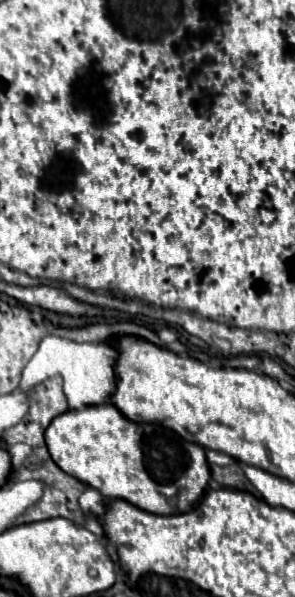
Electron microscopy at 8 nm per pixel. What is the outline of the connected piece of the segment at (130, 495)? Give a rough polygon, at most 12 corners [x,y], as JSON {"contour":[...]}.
{"contour":[[114,404],[66,410],[52,460],[106,498],[192,510],[204,448]]}

